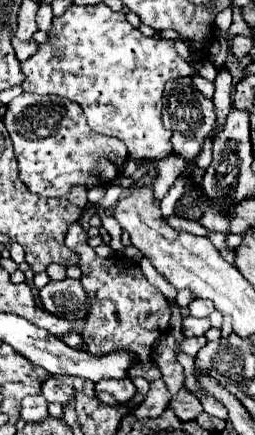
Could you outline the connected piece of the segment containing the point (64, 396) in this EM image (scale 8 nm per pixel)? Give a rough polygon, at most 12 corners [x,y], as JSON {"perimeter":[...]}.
{"perimeter":[[48,375],[42,395],[66,405],[74,391],[94,395],[90,379]]}

